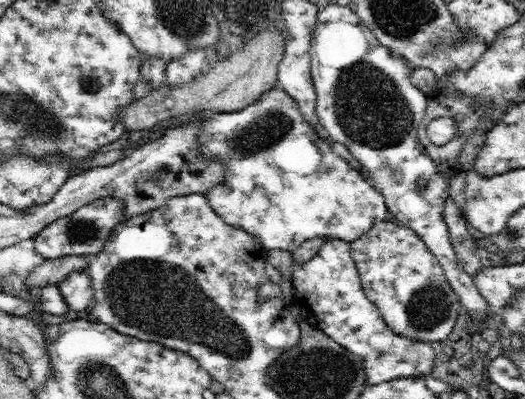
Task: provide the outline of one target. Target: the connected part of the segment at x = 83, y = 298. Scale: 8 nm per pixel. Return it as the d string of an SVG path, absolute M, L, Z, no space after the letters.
M72 271L66 279L58 284L64 300L68 302L70 311L82 312L88 307L90 300L94 297L94 288L91 278L86 271Z

